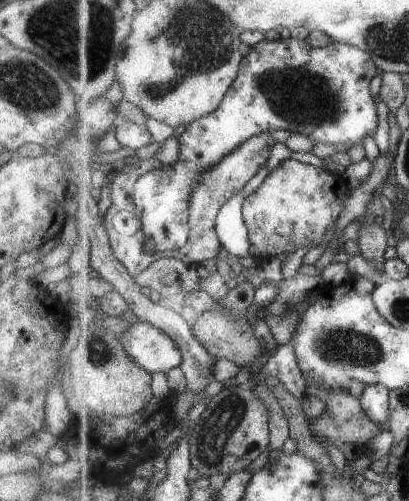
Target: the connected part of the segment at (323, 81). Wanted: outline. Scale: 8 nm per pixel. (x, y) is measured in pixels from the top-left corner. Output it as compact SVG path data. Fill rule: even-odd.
M287 38L264 40L253 47L244 58L239 76L222 105L210 115L191 123L180 137L179 158L174 164L149 171L136 183L136 215L144 223L148 235L149 252L167 252L183 248L191 238L191 199L205 173L232 155L249 139L274 129L288 129L293 134L309 135L320 143L362 143L368 133L375 134L380 127L378 103L372 93L372 79L380 73L374 56L361 47L335 41L326 47L316 47L307 39Z

